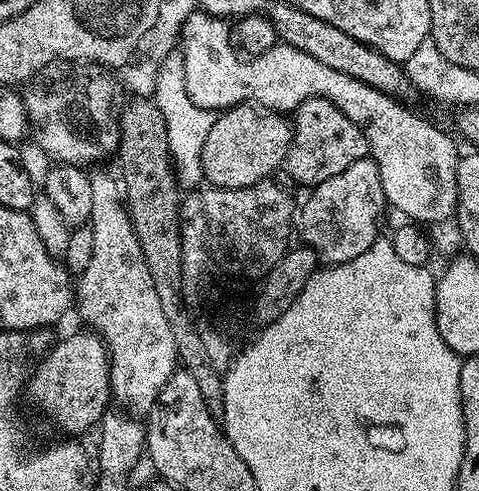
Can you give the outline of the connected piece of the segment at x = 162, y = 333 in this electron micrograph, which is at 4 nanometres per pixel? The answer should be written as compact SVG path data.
M105 166L94 167L89 172L89 224L95 234L95 243L91 263L87 265L85 272L80 273L78 280L81 281L76 281L75 284L75 312L81 315L81 320L85 323L82 325L96 332L109 350L109 387L112 399L130 413L148 414L153 409L159 390L163 390L165 383L178 371L179 361L175 338L171 338L171 322L167 322L167 314L163 314L163 305L159 302L159 293L155 291L155 282L151 282L151 270L147 270L139 238L133 229L133 218L129 214L122 181L118 173L113 172L108 172Z

